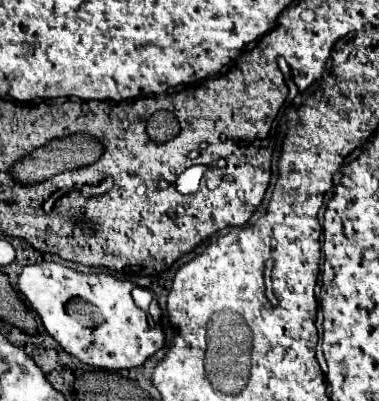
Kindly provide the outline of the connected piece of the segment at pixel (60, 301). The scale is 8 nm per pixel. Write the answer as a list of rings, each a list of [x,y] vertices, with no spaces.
[[[41,262],[25,266],[17,286],[27,304],[39,314],[45,330],[67,354],[85,364],[107,370],[139,368],[165,346],[159,302],[153,298],[149,308],[141,310],[131,296],[132,282],[117,280],[111,274],[81,274],[63,264]]]

